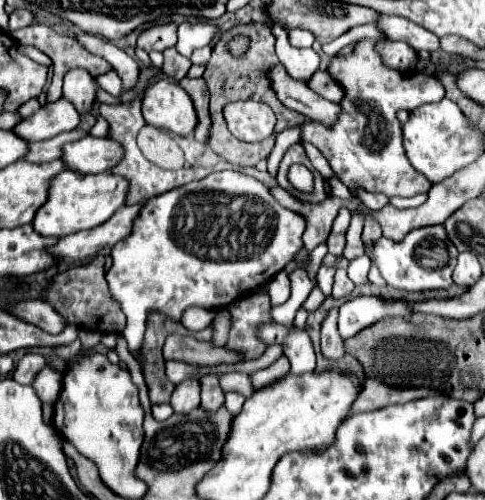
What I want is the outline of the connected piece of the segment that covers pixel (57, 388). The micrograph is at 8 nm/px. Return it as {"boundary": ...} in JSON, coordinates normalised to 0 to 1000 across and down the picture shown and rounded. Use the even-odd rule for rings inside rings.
{"boundary":[[[89,734],[72,750],[64,774],[72,778],[72,786],[80,790],[80,798],[89,806],[105,810],[105,806],[118,802],[118,790],[126,786],[126,746],[118,746],[118,742],[101,738],[101,734]]]}

